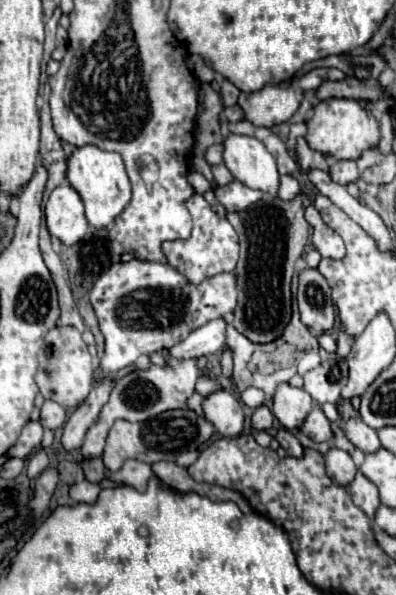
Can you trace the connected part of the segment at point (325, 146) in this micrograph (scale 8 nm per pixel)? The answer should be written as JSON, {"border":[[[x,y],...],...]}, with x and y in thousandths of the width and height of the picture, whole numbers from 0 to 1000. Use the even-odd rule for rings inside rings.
{"border":[[[828,165],[793,178],[788,198],[773,205],[773,239],[788,252],[813,255],[838,269],[904,269],[919,252],[960,239],[960,215],[944,195],[914,182],[899,168],[879,165]]]}

